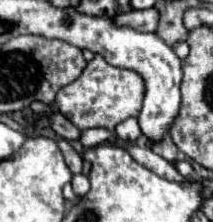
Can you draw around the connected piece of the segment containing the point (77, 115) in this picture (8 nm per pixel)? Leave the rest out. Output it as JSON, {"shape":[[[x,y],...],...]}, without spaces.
{"shape":[[[96,55],[74,83],[58,91],[56,107],[66,119],[70,119],[82,131],[94,129],[94,127],[106,127],[114,131],[118,123],[122,123],[128,117],[138,115],[144,95],[146,95],[146,85],[140,73],[130,71],[130,69],[112,67],[104,61],[102,55]]]}

